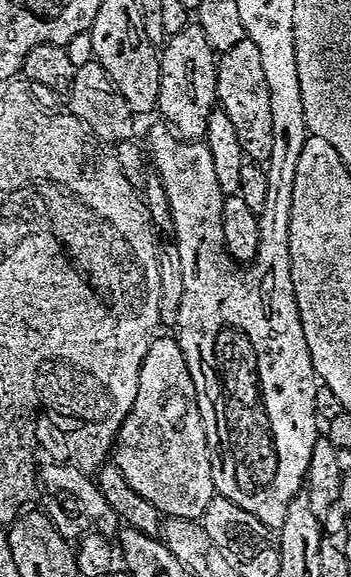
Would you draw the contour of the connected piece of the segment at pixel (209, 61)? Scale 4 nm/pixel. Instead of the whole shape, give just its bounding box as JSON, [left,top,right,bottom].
[157,24,219,139]

